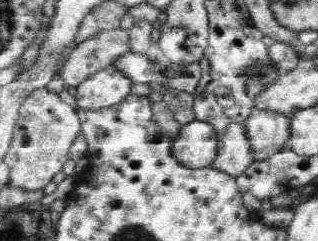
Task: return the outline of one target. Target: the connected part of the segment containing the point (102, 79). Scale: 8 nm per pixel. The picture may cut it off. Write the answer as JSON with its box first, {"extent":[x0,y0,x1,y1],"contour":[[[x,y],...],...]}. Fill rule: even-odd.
{"extent":[75,64,133,109],"contour":[[[112,64],[75,88],[75,107],[103,109],[117,105],[131,95],[133,83],[130,77]]]}

